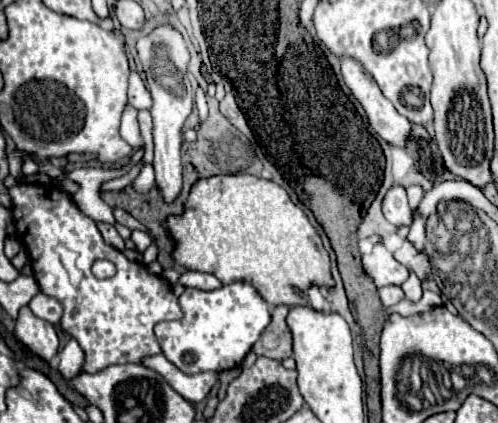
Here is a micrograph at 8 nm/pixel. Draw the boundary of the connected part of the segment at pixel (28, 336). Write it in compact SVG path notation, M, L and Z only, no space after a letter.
M28 306L20 308L18 320L16 320L16 338L28 346L34 354L38 354L42 360L50 362L58 352L58 334L54 326L30 312Z

